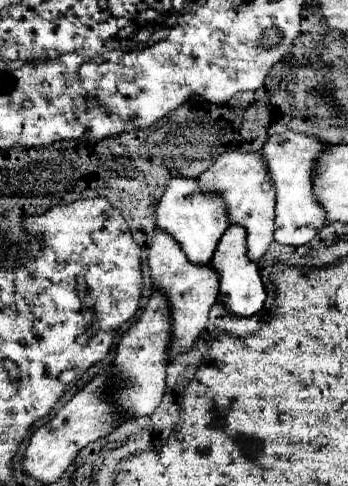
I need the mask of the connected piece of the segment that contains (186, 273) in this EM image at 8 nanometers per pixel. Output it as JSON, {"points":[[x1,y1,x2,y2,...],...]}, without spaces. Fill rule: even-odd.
{"points":[[155,228,155,234,149,244,147,262,151,268,153,286,167,294,171,304,171,318,173,318,173,340,171,340,171,354,179,354,189,350,199,334,205,330,207,316,211,306,217,302,219,296,219,276,215,276,215,268,211,264,191,264,185,252,179,248,179,242,167,232]]}

